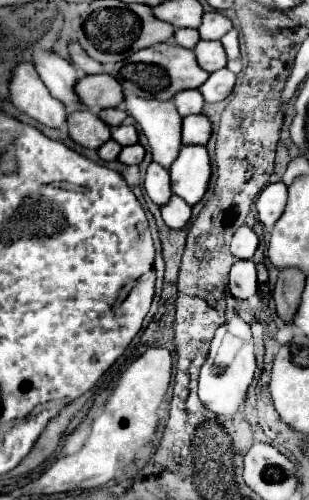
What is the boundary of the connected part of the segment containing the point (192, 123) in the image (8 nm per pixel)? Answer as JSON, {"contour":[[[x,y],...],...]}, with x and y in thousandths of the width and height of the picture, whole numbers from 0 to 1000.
{"contour":[[[605,230],[586,270],[599,290],[663,290],[683,274],[683,242],[663,230]]]}

